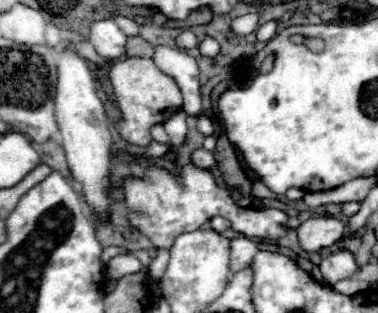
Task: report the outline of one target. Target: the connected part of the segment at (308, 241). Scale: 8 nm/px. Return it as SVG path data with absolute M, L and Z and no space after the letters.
M329 216L309 218L297 228L299 246L305 252L319 252L323 248L331 248L337 240L343 238L343 234L345 234L345 224Z

